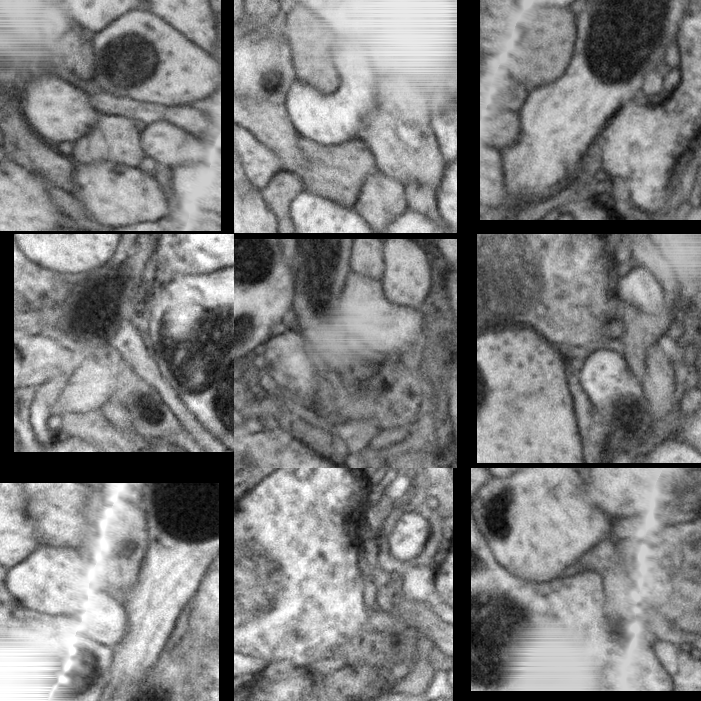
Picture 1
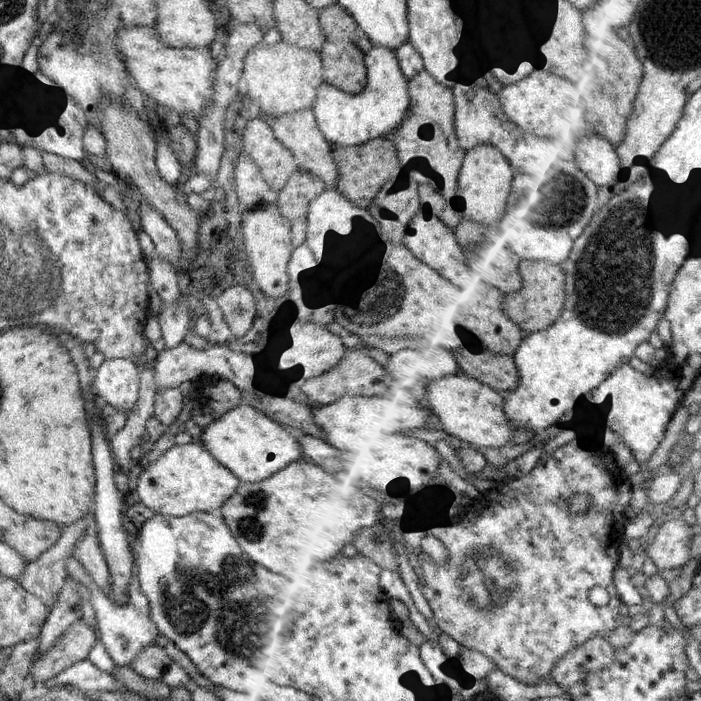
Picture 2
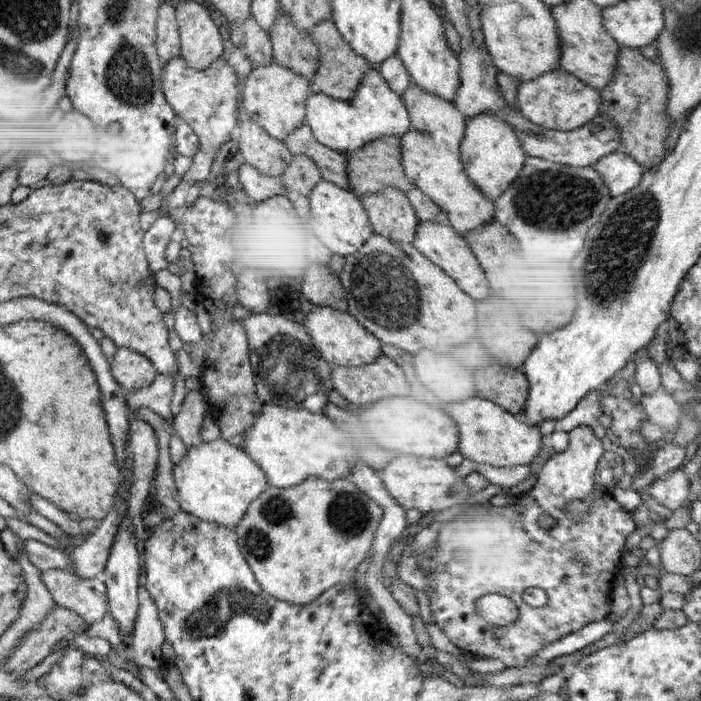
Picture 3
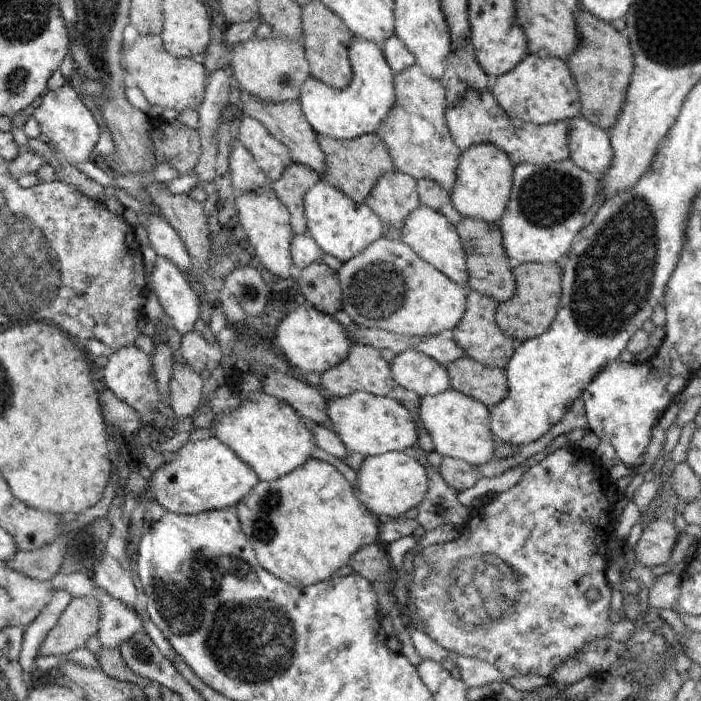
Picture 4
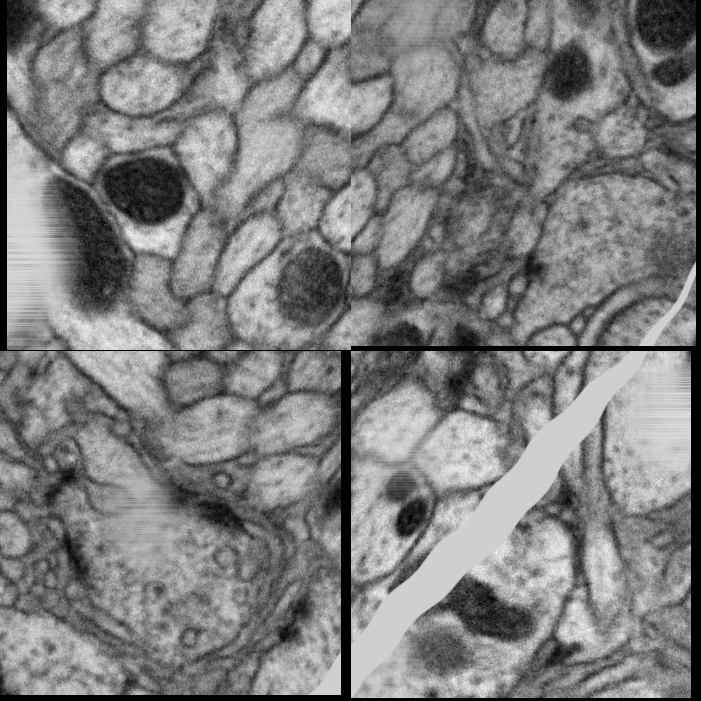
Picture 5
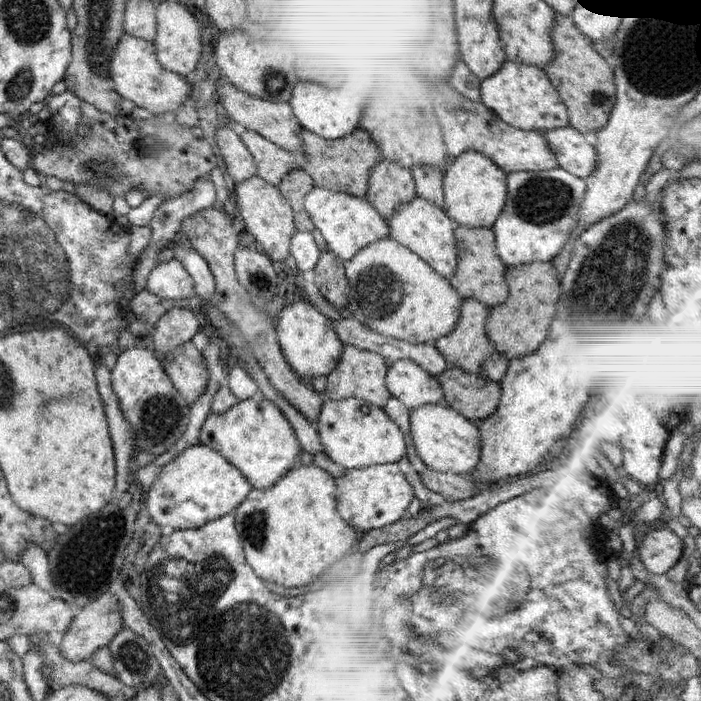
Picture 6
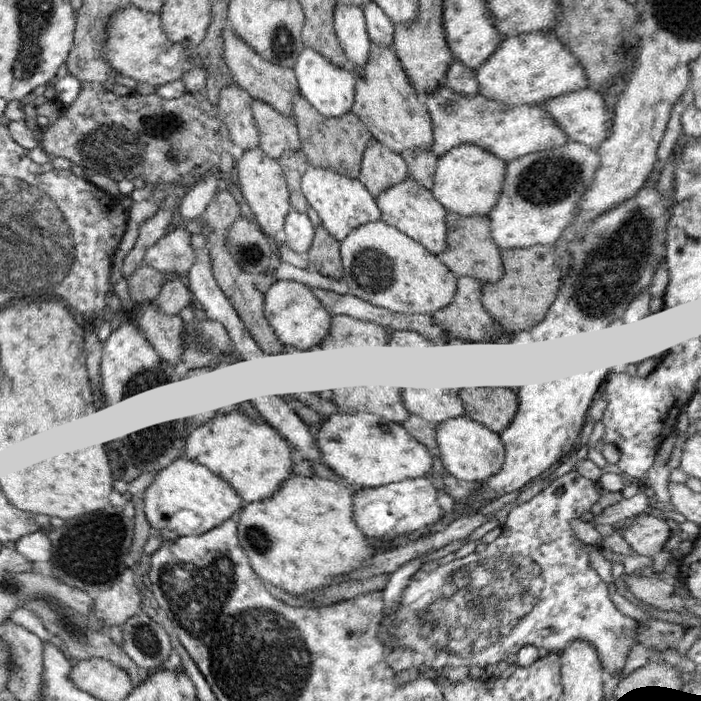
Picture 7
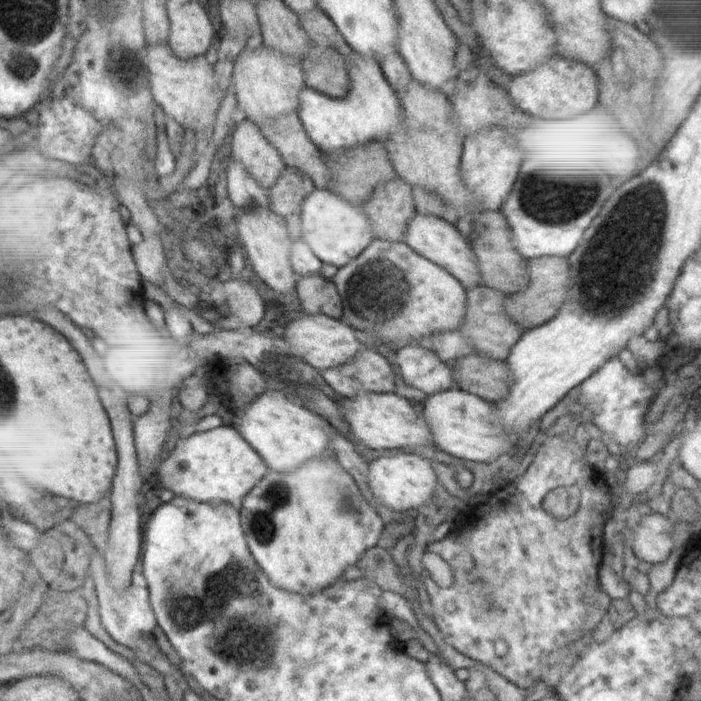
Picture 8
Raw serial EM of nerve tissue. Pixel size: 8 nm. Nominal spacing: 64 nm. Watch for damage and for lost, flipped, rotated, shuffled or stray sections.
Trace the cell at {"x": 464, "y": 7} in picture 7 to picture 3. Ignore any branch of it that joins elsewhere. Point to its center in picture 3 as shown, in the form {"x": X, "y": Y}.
{"x": 519, "y": 32}

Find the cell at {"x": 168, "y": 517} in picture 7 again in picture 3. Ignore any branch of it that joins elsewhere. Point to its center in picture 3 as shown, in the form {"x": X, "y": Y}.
{"x": 214, "y": 483}

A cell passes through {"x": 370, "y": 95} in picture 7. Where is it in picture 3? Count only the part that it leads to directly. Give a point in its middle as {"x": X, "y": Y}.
{"x": 430, "y": 158}

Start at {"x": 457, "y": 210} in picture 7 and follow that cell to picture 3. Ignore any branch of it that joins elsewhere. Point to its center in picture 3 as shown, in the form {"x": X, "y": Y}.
{"x": 491, "y": 154}

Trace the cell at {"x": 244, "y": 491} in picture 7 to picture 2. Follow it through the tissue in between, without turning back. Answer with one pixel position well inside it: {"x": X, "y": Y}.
{"x": 252, "y": 447}

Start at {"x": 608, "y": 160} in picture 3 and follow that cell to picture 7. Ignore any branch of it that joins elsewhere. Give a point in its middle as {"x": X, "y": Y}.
{"x": 586, "y": 118}

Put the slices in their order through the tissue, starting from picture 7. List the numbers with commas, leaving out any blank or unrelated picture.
7, 6, 1, 4, 2, 8, 5, 3

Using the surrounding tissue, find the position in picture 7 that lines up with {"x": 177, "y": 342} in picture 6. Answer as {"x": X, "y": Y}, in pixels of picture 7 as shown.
{"x": 168, "y": 317}

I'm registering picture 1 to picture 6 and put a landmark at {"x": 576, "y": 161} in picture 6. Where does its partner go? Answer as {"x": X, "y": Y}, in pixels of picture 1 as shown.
{"x": 100, "y": 624}

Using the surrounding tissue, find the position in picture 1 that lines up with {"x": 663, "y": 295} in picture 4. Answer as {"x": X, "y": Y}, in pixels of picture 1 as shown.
{"x": 678, "y": 39}

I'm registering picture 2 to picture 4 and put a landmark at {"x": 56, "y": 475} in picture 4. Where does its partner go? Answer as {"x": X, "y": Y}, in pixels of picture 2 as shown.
{"x": 44, "y": 482}

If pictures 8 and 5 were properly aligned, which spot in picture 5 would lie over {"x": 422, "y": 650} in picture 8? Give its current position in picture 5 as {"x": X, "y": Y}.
{"x": 267, "y": 638}

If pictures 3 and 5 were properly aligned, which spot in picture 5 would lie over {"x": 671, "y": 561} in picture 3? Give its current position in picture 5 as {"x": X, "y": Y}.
{"x": 19, "y": 545}

